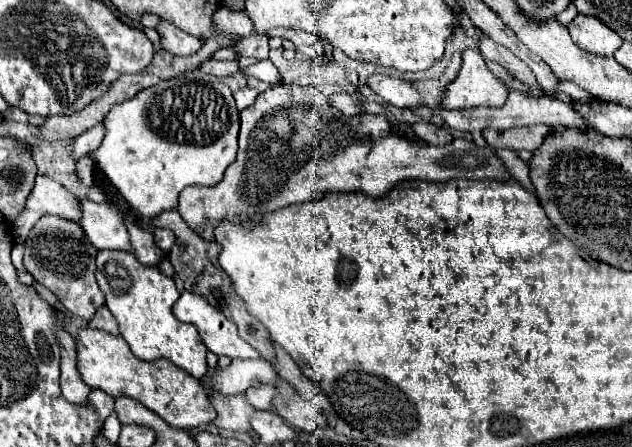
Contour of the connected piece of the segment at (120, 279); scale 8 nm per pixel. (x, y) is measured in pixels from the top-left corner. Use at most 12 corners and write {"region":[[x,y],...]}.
{"region":[[119,250],[95,278],[141,360],[167,358],[197,380],[207,348],[173,316],[175,282]]}

